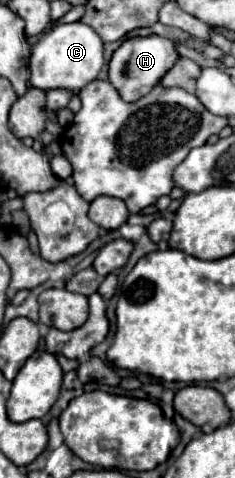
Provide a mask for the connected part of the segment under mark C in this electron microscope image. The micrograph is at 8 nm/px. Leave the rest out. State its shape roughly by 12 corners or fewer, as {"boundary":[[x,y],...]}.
{"boundary":[[83,21],[55,23],[31,51],[29,87],[79,93],[103,67]]}

